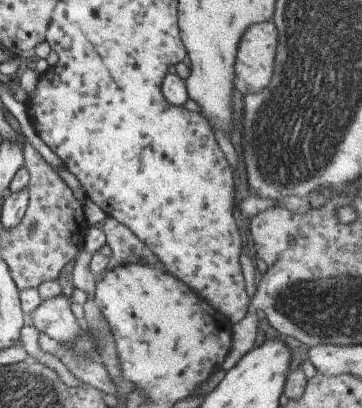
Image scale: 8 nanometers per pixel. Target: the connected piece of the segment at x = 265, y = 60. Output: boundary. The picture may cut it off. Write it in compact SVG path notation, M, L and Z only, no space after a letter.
M272 22L256 24L246 30L236 60L236 92L240 98L264 90L274 74L278 50L278 30Z

